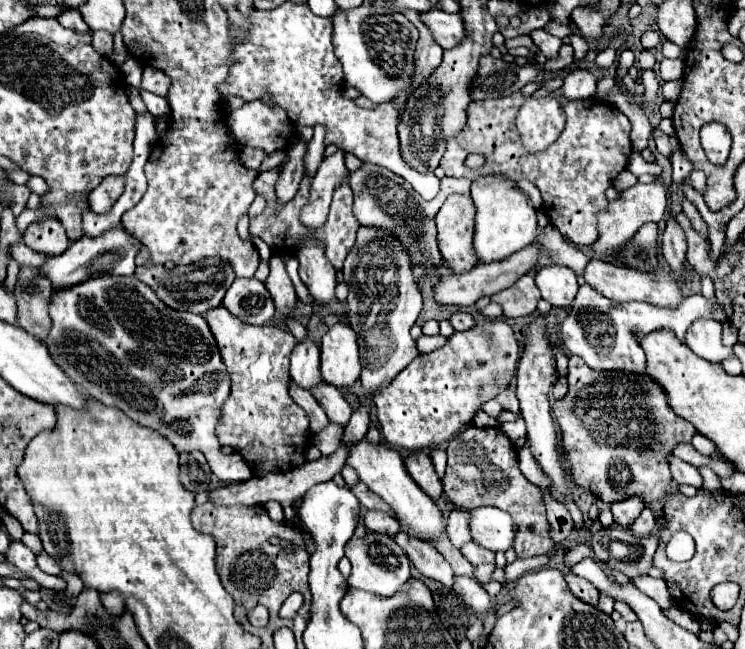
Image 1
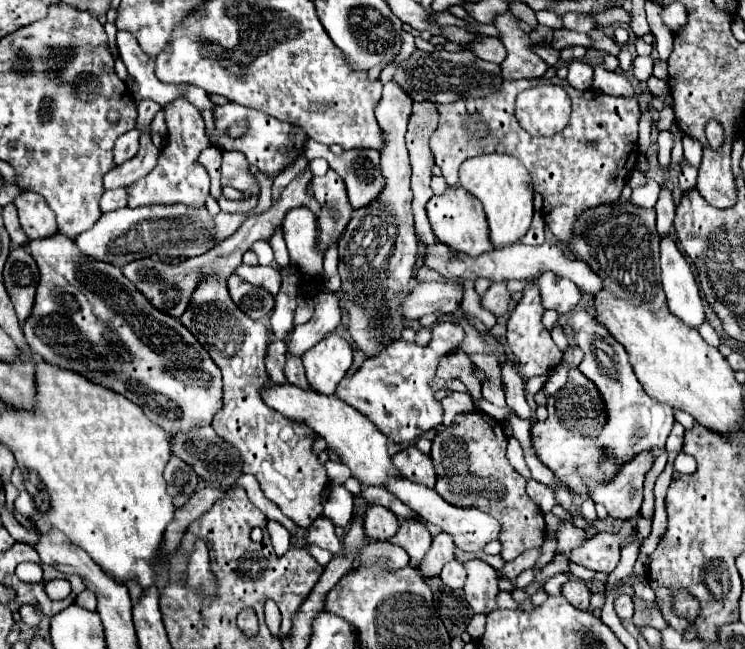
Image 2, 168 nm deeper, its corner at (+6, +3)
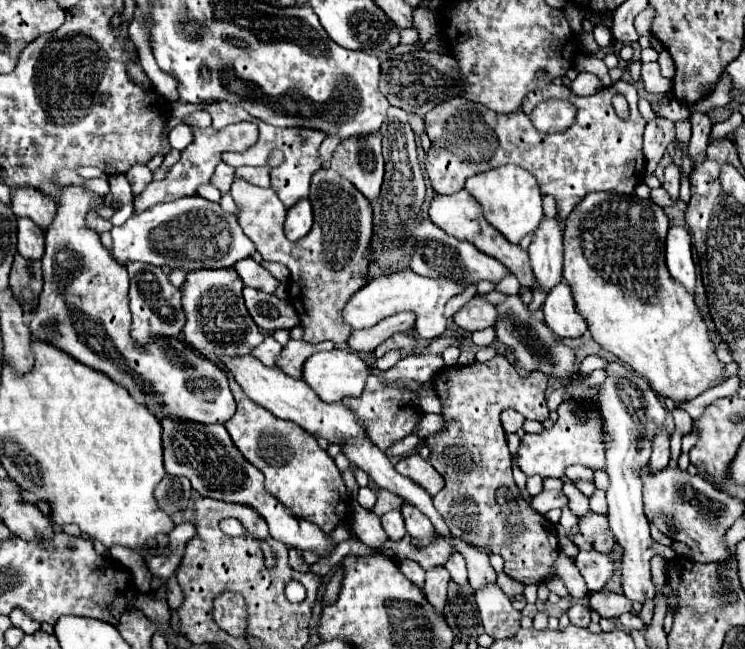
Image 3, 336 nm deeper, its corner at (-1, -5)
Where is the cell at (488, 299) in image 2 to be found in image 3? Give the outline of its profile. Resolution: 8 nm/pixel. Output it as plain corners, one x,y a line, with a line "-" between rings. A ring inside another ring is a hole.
474,297
454,315
454,323
456,323
456,327
460,327
466,333
494,327
496,307
488,301
484,301
482,297

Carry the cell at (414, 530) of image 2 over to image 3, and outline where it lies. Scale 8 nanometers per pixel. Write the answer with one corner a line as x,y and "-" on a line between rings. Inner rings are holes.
402,505
402,515
404,515
404,521
406,521
406,531
410,537
416,537
422,541
422,547
430,543
430,535
434,531
432,523
428,521
428,517
424,513
420,513
414,505

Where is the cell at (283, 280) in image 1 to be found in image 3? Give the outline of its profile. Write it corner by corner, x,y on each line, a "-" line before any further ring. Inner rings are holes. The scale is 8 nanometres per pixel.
250,257
244,259
244,261
238,261
234,265
234,269
238,271
244,285
248,285
248,287
256,287
256,289
260,289
264,293
274,293
274,289
278,287
278,279
274,279
262,265
258,265

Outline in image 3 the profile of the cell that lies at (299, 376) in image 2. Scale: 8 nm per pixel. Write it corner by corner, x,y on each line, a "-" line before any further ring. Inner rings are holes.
290,339
288,345
282,347
280,355
276,357
276,365
280,369
284,369
290,377
302,379
302,365
304,365
304,361
310,355
314,355
318,351
328,351
332,347
334,347
334,343
330,343
330,341
312,345
312,343
306,343
306,341
294,341
294,339

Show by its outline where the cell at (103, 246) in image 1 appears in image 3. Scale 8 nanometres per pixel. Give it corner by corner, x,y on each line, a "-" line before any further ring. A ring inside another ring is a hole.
198,195
158,203
152,209
134,213
124,225
112,227
110,233
114,239
112,255
116,261
142,261
156,267
180,267
184,271
234,267
234,263
256,251
252,241
248,241
240,229
236,215

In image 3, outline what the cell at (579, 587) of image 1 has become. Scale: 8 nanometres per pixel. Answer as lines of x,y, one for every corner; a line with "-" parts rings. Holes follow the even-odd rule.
576,603
570,607
568,611
570,623
578,625
578,627
588,627
590,625
590,609
586,609
582,603

